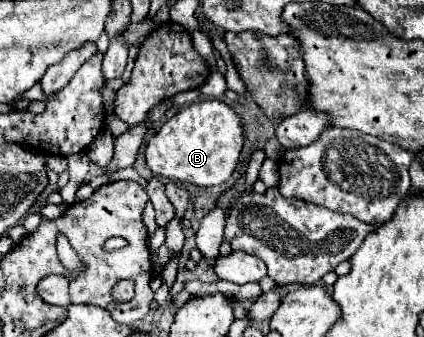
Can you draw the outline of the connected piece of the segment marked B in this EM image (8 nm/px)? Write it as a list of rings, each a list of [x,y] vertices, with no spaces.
[[[205,100],[181,108],[155,132],[145,148],[145,160],[151,172],[171,182],[217,186],[231,178],[245,144],[241,116],[221,100]]]

